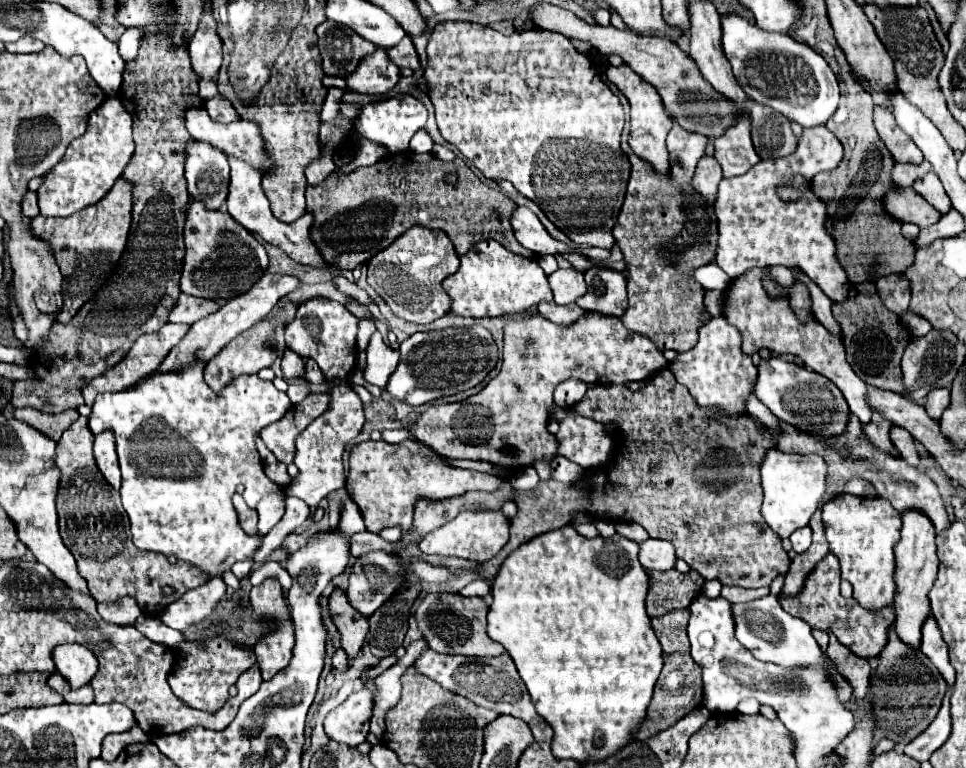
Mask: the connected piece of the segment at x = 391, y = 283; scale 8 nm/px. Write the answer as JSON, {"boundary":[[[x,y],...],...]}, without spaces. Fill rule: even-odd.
{"boundary":[[[414,224],[410,232],[404,232],[398,240],[394,240],[390,248],[372,256],[368,262],[368,284],[384,298],[392,314],[406,322],[428,324],[448,312],[450,296],[444,292],[442,280],[454,274],[458,266],[460,258],[456,256],[446,232],[418,228],[418,224]]]}

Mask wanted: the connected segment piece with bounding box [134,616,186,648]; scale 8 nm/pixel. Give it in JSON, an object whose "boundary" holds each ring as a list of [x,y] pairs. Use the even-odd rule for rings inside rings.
{"boundary":[[[140,616],[136,622],[134,622],[134,628],[138,628],[146,638],[150,638],[152,642],[158,642],[158,644],[164,644],[164,646],[178,646],[180,642],[186,642],[184,634],[178,632],[178,630],[172,630],[168,628],[166,624],[162,624],[160,618],[152,618],[152,616]]]}

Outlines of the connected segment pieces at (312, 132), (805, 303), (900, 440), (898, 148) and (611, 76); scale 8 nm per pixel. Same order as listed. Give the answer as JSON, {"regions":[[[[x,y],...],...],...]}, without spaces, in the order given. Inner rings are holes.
{"regions":[[[[294,28],[292,36],[290,36],[290,44],[286,46],[286,52],[282,52],[282,60],[274,62],[274,76],[270,76],[270,84],[266,84],[266,88],[262,88],[262,92],[254,98],[250,98],[246,104],[250,104],[250,108],[246,108],[246,120],[254,120],[258,122],[262,136],[266,140],[266,152],[270,154],[270,158],[276,162],[274,172],[268,172],[266,176],[262,176],[264,182],[264,192],[270,200],[270,208],[272,214],[280,220],[280,222],[294,222],[296,218],[300,218],[306,212],[306,176],[304,170],[308,164],[312,164],[314,160],[320,158],[320,146],[318,146],[318,128],[320,128],[320,110],[322,110],[322,102],[328,94],[328,88],[322,84],[324,72],[322,72],[322,56],[320,50],[316,46],[316,36],[304,36],[308,32],[302,32],[300,28]]],[[[798,280],[790,288],[790,306],[796,310],[796,314],[798,314],[800,320],[806,320],[806,316],[810,314],[810,296],[808,296],[808,290]]],[[[892,426],[890,440],[892,440],[892,444],[898,448],[900,456],[902,456],[910,466],[918,466],[918,464],[920,464],[918,452],[916,452],[916,444],[914,444],[914,438],[910,436],[910,432],[906,432],[904,428]]],[[[874,106],[874,126],[876,126],[882,142],[886,144],[886,148],[890,150],[890,154],[894,156],[896,162],[920,164],[924,160],[918,146],[896,126],[894,116],[888,108],[876,108]]],[[[626,64],[620,66],[620,68],[610,66],[606,70],[606,78],[610,82],[614,82],[620,88],[620,92],[630,100],[630,106],[632,106],[630,108],[630,126],[632,128],[630,128],[630,140],[628,140],[630,148],[634,150],[634,154],[638,154],[638,158],[652,164],[652,168],[658,174],[668,174],[670,164],[668,164],[668,150],[666,150],[666,134],[668,134],[668,130],[672,126],[672,120],[670,120],[666,108],[664,108],[664,104],[662,104],[662,100],[660,100],[660,96],[656,92],[656,88],[650,86],[648,82],[644,82]]]]}

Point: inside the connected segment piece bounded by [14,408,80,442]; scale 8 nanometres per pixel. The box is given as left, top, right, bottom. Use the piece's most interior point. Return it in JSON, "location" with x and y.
{"location":[52,425]}

